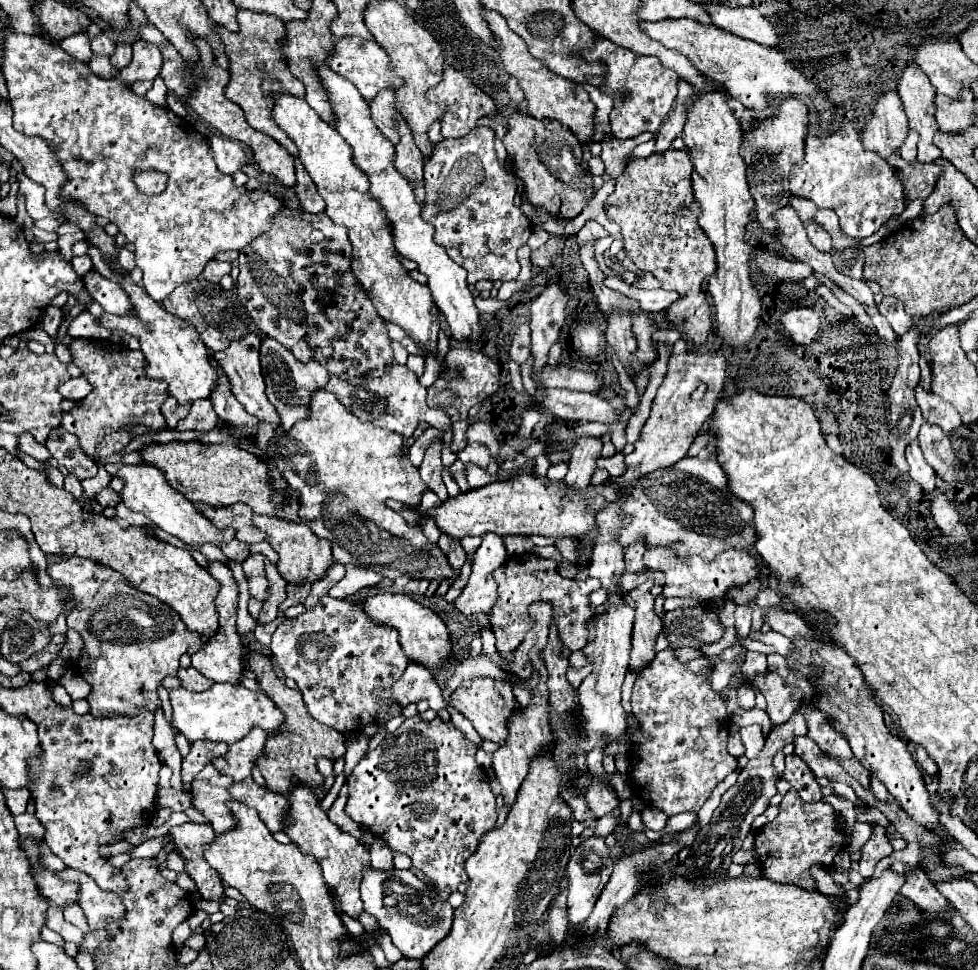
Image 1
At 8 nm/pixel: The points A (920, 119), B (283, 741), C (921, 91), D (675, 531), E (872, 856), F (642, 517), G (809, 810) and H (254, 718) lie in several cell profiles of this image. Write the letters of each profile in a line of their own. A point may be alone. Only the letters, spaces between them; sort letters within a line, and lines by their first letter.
A C
B
D F
E
G
H

